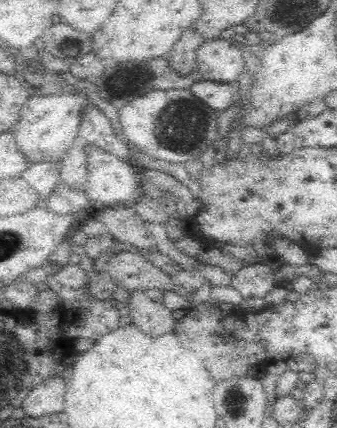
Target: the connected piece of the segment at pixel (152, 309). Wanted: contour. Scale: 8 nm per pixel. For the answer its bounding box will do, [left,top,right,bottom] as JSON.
[126,289,178,334]

